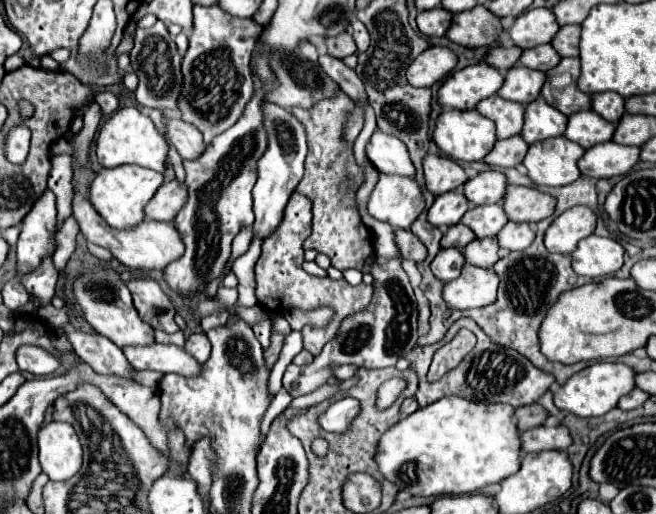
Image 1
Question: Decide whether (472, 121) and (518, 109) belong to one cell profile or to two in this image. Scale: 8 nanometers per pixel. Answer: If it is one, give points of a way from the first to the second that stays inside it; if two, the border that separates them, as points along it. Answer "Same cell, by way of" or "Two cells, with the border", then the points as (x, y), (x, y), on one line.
Two cells, with the border (475, 109), (480, 114), (482, 114), (482, 116), (490, 118), (490, 120), (494, 121), (494, 124), (496, 125), (497, 140)

